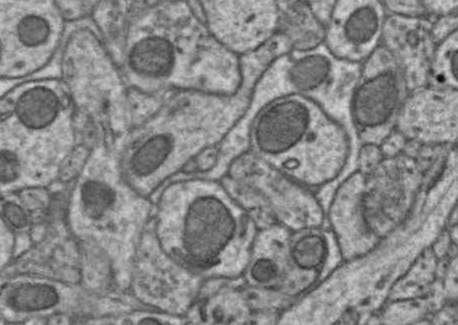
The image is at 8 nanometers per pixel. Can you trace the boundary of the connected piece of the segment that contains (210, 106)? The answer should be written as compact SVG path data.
M276 31L257 49L239 55L242 82L233 95L178 90L155 116L143 125L132 128L122 158L122 172L126 182L139 195L148 198L166 178L181 171L190 159L196 158L206 148L217 147L247 111L254 87L263 73L275 59L293 48L290 38Z

